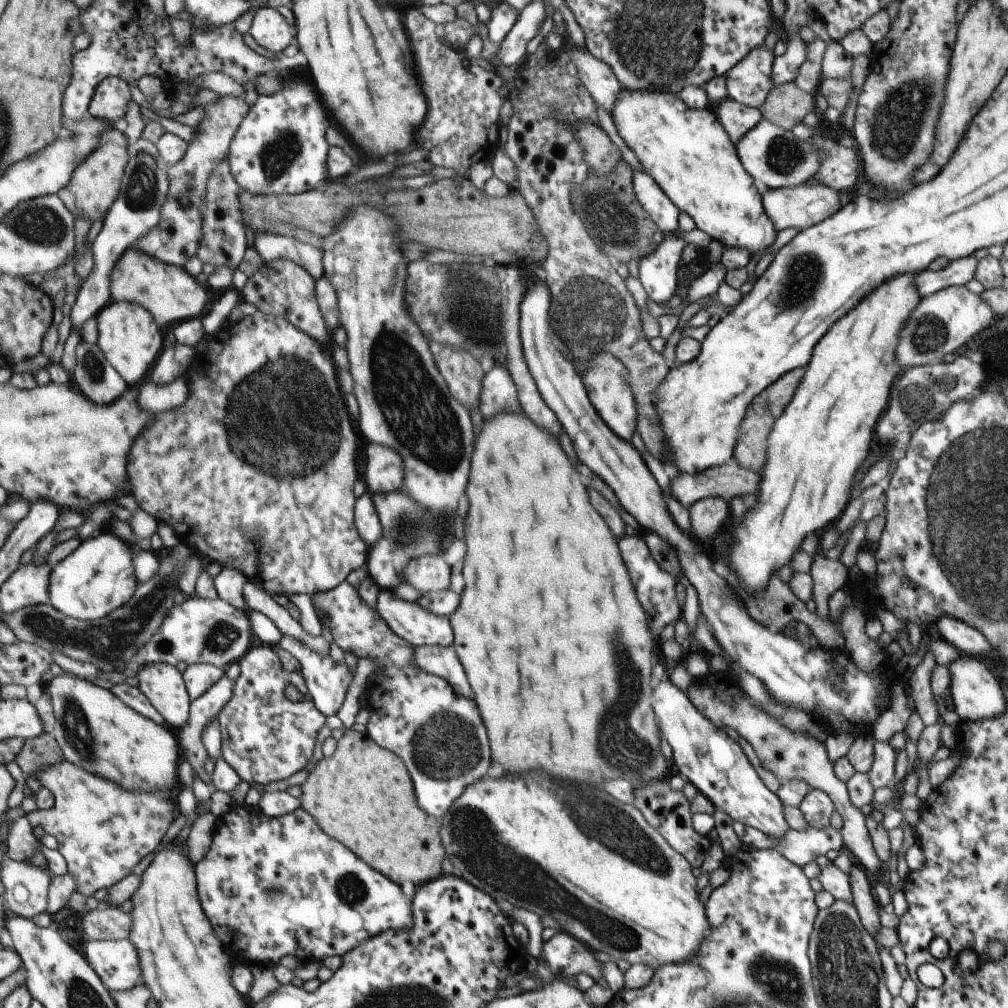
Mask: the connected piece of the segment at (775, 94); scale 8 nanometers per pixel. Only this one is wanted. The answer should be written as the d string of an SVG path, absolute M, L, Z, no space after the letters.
M794 81L773 85L758 108L763 119L775 126L790 130L811 112L814 94L801 90Z

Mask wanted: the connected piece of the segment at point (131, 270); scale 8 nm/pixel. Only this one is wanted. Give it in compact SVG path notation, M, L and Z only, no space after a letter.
M131 247L117 262L111 272L111 298L113 303L130 302L143 305L154 317L164 332L174 332L175 326L192 318L203 317L213 308L213 292L209 292L210 284L201 276L191 276L185 268L170 265L166 261L157 260L154 256L144 254L137 247Z

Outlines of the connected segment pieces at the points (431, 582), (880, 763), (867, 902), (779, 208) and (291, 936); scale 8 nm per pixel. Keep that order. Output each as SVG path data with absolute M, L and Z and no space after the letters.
M427 554L408 566L406 582L419 587L424 593L451 590L451 566L441 555Z
M873 741L873 761L871 768L866 773L873 789L891 787L894 771L895 752L891 750L888 742Z
M853 865L849 870L848 880L858 918L863 924L863 928L870 933L872 938L875 938L877 932L879 932L879 926L881 926L877 917L877 908L879 906L872 895L867 876L865 876L861 867Z
M801 184L769 189L764 193L760 193L760 199L769 222L772 222L776 232L787 227L798 228L799 230L809 228L825 217L831 216L831 213L839 209L837 191L823 185L807 187Z
M259 805L251 806L235 806L228 813L219 816L216 824L216 835L209 849L209 852L196 864L196 875L198 876L198 888L200 891L200 899L205 914L212 921L216 934L220 937L224 948L231 952L232 955L245 958L247 963L274 966L281 962L283 956L292 954L297 957L300 962L325 960L327 956L341 956L342 958L351 952L355 947L360 947L374 936L380 935L389 929L404 931L415 927L415 916L412 911L413 898L407 898L412 889L403 886L397 886L394 880L389 880L387 876L383 876L381 872L375 872L373 868L369 868L365 862L361 862L361 858L357 858L357 854L353 854L349 848L345 848L343 843L324 831L314 816L305 809L297 809L295 812L289 813L282 817L270 817L265 815Z

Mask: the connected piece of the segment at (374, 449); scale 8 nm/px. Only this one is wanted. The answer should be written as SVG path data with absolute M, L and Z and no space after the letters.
M373 443L366 448L366 468L363 480L369 492L395 492L403 488L406 479L404 460L397 450Z

